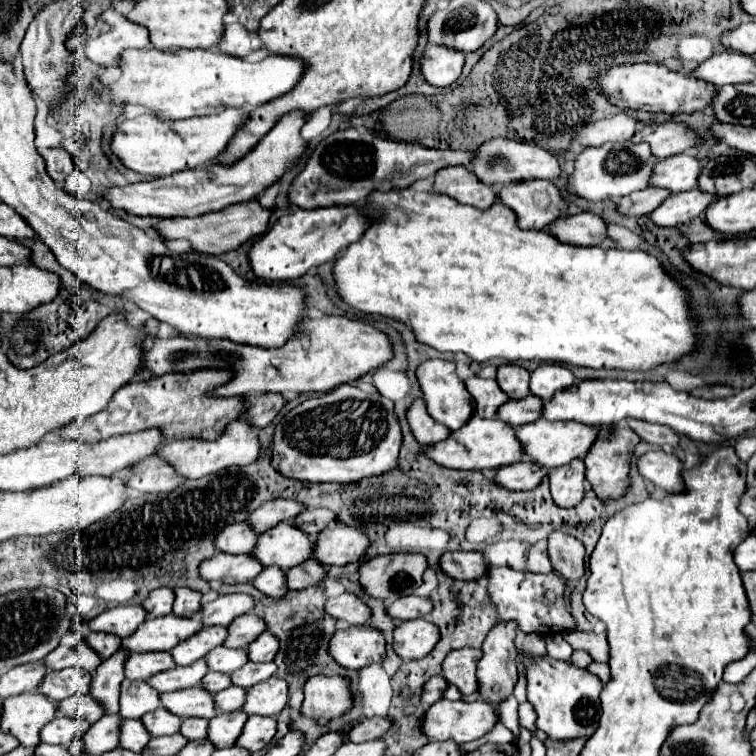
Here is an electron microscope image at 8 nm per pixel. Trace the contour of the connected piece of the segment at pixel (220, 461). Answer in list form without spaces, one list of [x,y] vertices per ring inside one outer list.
[[[237,419],[237,421],[231,421],[215,441],[169,441],[161,445],[155,451],[155,455],[167,461],[177,471],[177,475],[185,479],[199,479],[233,465],[249,465],[259,457],[259,451],[261,451],[261,445],[259,445],[257,433],[251,431],[249,425],[245,425],[245,421]]]

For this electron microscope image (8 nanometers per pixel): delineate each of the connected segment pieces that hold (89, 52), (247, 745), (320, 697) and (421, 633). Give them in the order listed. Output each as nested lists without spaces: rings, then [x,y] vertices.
[[[107,9],[105,13],[101,13],[95,19],[93,27],[87,27],[87,25],[79,23],[77,29],[71,33],[71,37],[67,41],[67,49],[71,49],[77,55],[83,55],[85,59],[89,59],[89,61],[93,61],[101,67],[107,67],[107,65],[117,65],[119,55],[121,55],[123,49],[131,49],[131,47],[133,49],[143,49],[143,47],[147,47],[147,43],[149,43],[147,33],[149,33],[147,29],[137,27],[127,17],[123,17],[119,11]]]
[[[249,717],[245,727],[243,727],[243,733],[235,741],[235,745],[241,749],[247,749],[247,751],[265,749],[265,745],[271,743],[275,731],[277,731],[275,719],[271,719],[271,717],[269,719],[267,717]]]
[[[317,675],[311,677],[305,687],[303,687],[303,703],[301,703],[301,715],[309,717],[309,719],[335,719],[341,717],[343,713],[347,713],[351,709],[351,693],[349,693],[349,679],[333,675],[333,677],[325,677],[325,675]]]
[[[425,619],[405,621],[393,631],[393,649],[403,661],[425,657],[433,645],[437,645],[437,641],[439,629]]]

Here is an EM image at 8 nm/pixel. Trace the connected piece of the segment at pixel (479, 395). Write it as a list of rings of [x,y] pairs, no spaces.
[[[473,375],[465,379],[465,387],[475,401],[475,415],[485,419],[495,419],[499,405],[503,405],[509,399],[505,397],[495,379],[483,379],[479,375]]]

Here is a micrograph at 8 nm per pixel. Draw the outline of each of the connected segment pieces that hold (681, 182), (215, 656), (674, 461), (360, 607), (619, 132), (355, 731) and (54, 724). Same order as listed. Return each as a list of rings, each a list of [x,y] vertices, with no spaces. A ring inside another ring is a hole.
[[[681,153],[659,161],[653,167],[649,185],[663,187],[671,193],[691,191],[697,185],[697,173],[701,173],[701,163],[693,155]]]
[[[219,645],[217,649],[211,649],[203,659],[207,661],[207,667],[211,671],[219,671],[227,675],[247,663],[245,649],[225,649],[223,645]]]
[[[651,451],[637,459],[639,473],[651,481],[653,485],[665,489],[665,491],[679,491],[681,485],[681,471],[683,463],[673,455],[665,451]]]
[[[343,593],[339,597],[329,599],[325,603],[325,611],[337,621],[347,621],[349,625],[357,625],[357,627],[367,625],[371,619],[369,607],[351,593]]]
[[[617,113],[611,115],[607,119],[589,123],[585,127],[581,127],[575,133],[575,141],[581,143],[583,147],[601,147],[605,143],[615,143],[615,141],[629,141],[629,137],[633,137],[633,133],[639,129],[639,121],[625,115],[625,113]]]
[[[373,717],[373,719],[363,719],[357,725],[349,727],[345,731],[345,741],[351,743],[365,743],[365,741],[373,741],[379,739],[387,729],[389,729],[389,719],[387,717]]]
[[[55,717],[41,729],[39,737],[43,743],[49,743],[49,745],[69,745],[75,737],[79,737],[87,729],[89,729],[89,723],[81,723],[69,717]]]

